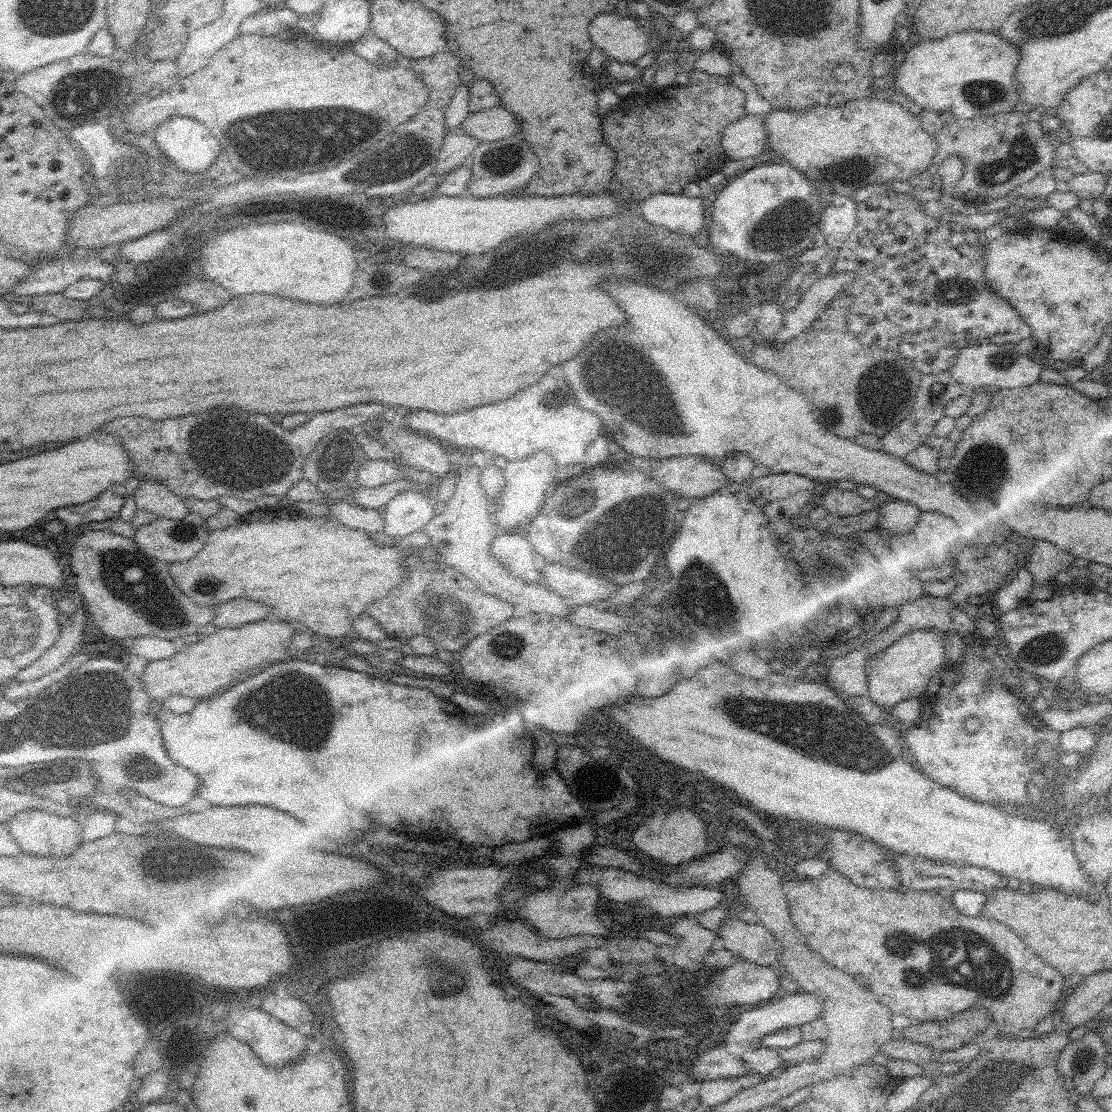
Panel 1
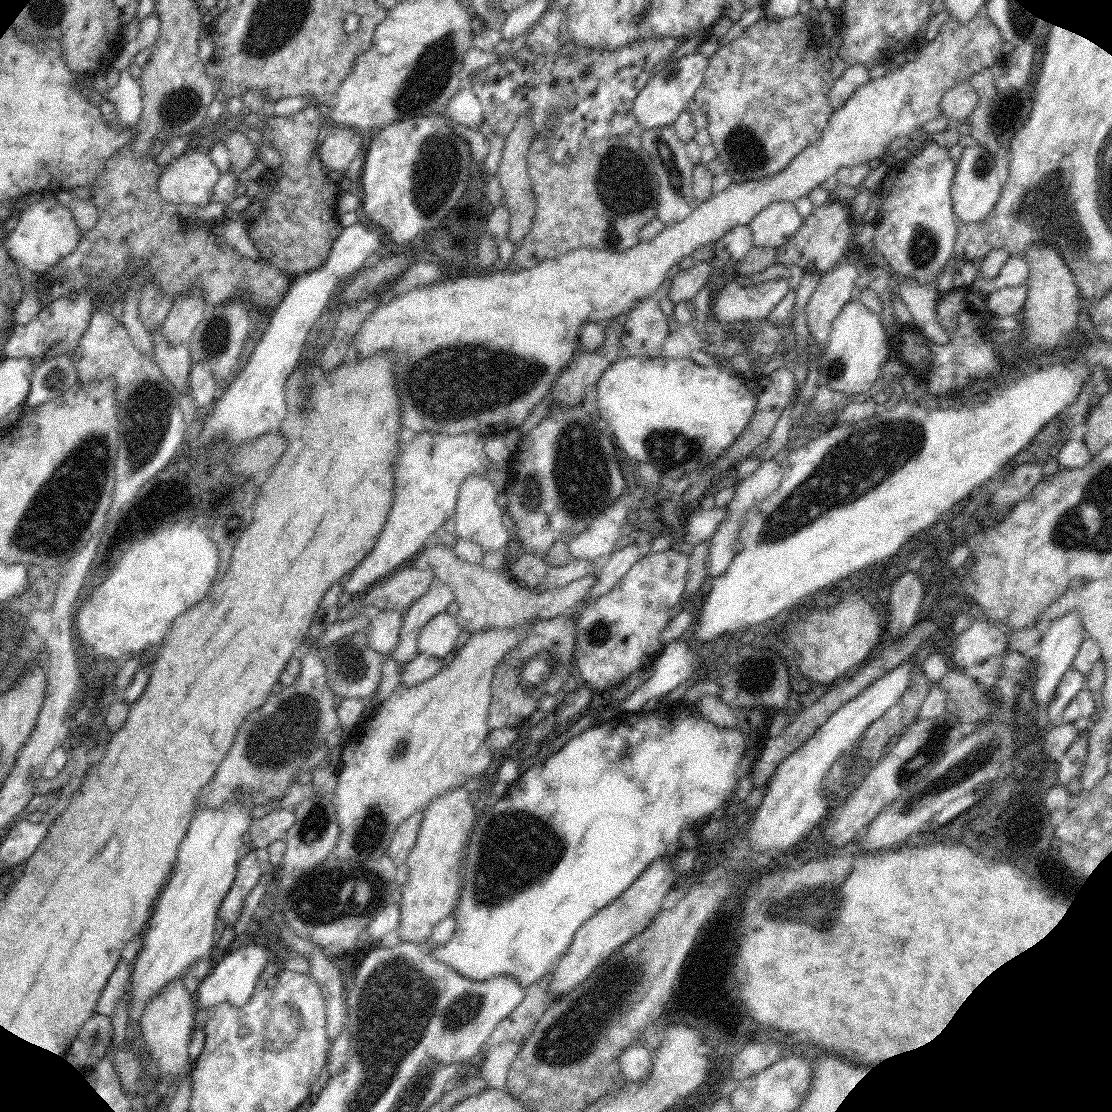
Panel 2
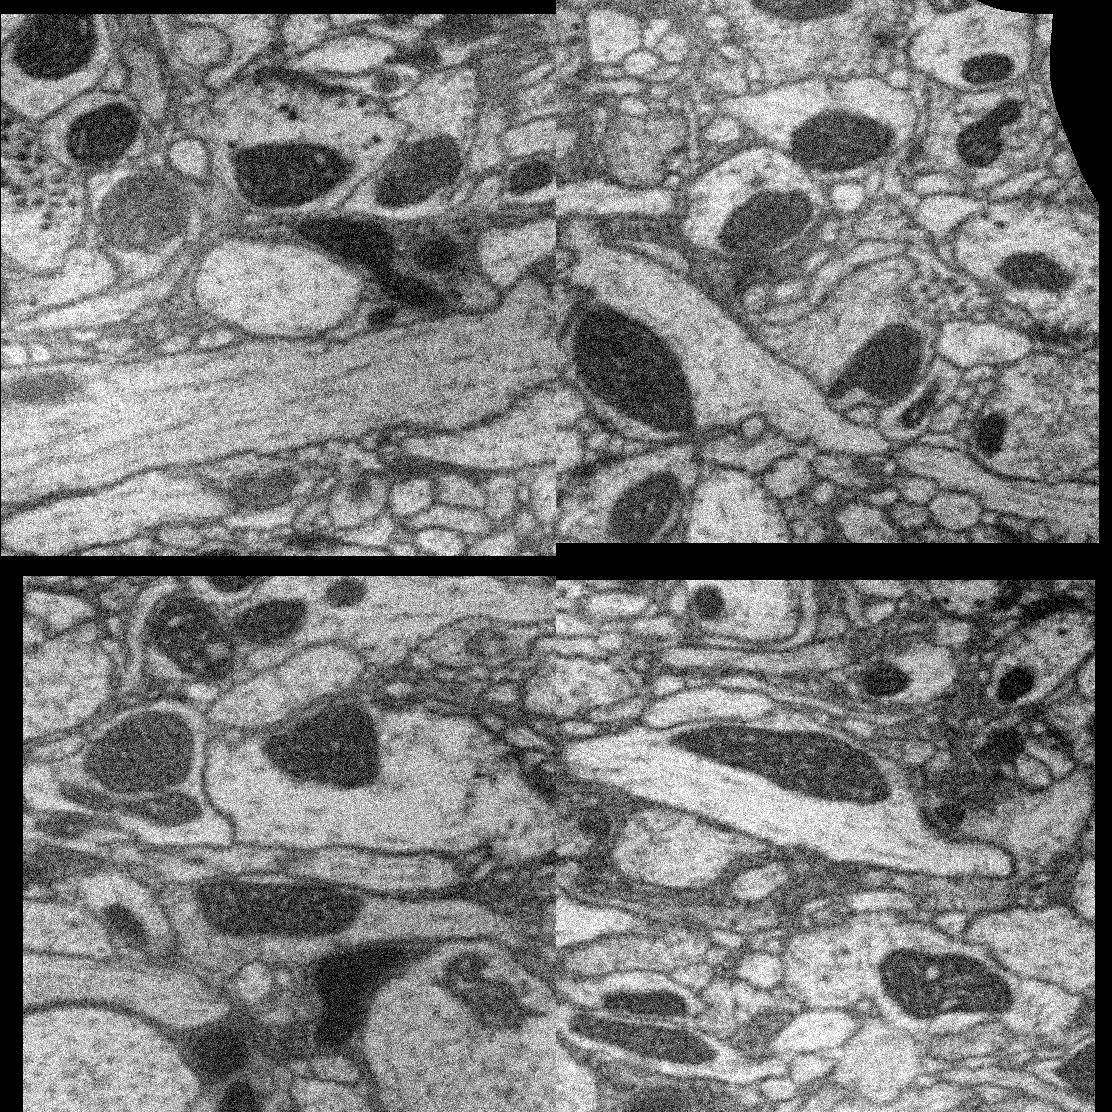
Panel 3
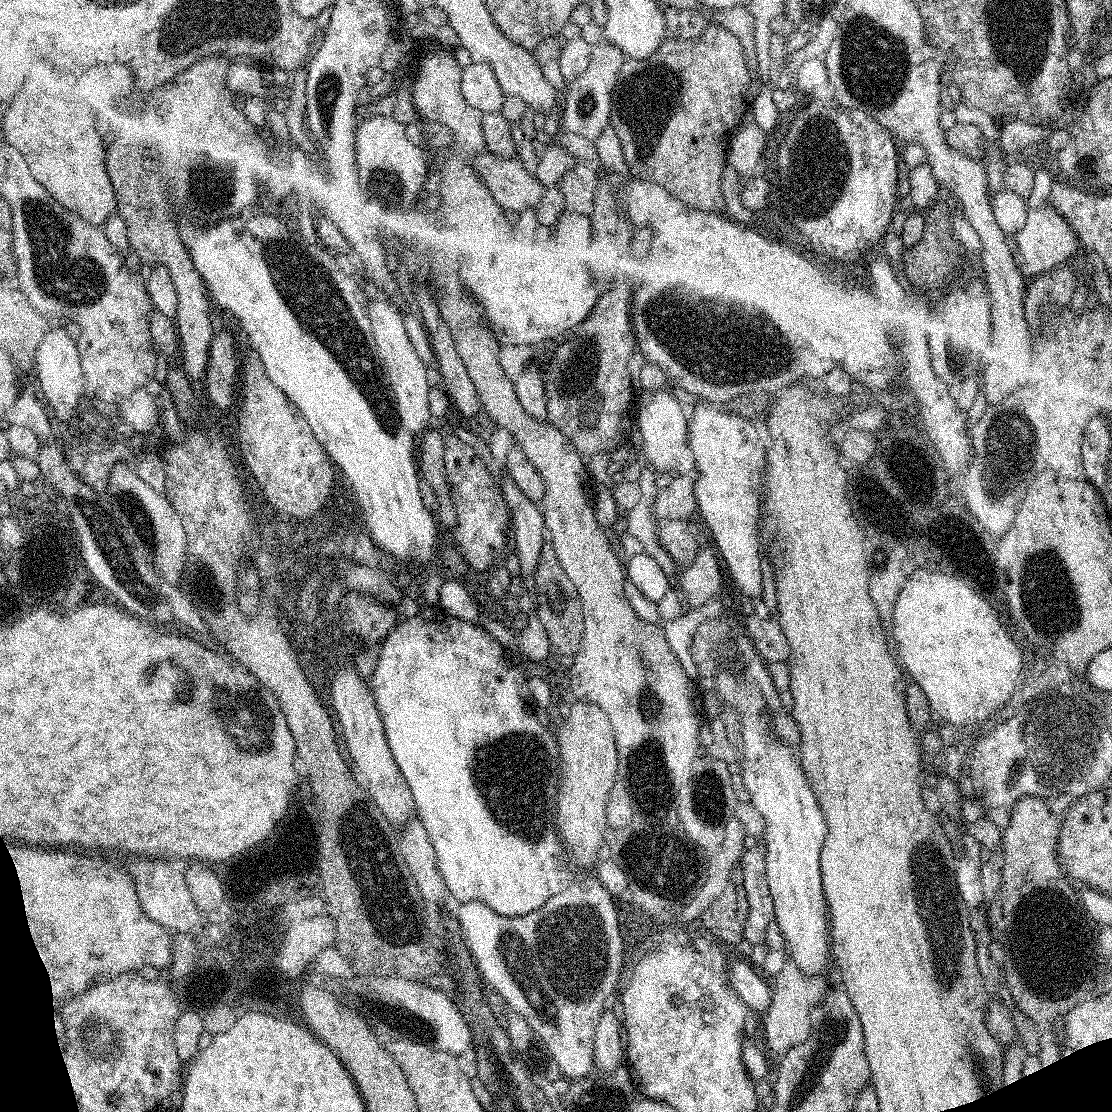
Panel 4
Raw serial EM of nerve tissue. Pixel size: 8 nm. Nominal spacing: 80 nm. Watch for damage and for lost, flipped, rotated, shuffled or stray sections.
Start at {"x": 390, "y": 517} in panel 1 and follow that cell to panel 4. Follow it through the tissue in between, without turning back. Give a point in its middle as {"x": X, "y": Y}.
{"x": 649, "y": 578}

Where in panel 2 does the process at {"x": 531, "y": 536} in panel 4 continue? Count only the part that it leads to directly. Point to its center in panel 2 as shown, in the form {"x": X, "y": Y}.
{"x": 613, "y": 571}

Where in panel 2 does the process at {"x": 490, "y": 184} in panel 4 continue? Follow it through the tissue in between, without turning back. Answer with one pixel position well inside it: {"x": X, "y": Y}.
{"x": 734, "y": 301}

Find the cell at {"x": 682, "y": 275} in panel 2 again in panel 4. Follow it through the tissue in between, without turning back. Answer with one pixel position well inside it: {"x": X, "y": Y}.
{"x": 578, "y": 199}

